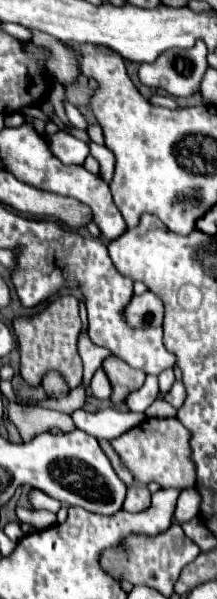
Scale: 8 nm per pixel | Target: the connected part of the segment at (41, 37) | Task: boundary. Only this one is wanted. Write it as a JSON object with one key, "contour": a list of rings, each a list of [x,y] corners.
{"contour":[[[30,30],[32,32],[32,42],[36,46],[46,46],[52,52],[52,58],[48,60],[48,72],[52,74],[54,80],[58,80],[60,84],[72,84],[78,80],[78,76],[82,76],[80,70],[80,60],[76,54],[76,50],[68,50],[64,46],[64,42],[40,32],[40,30]]]}

